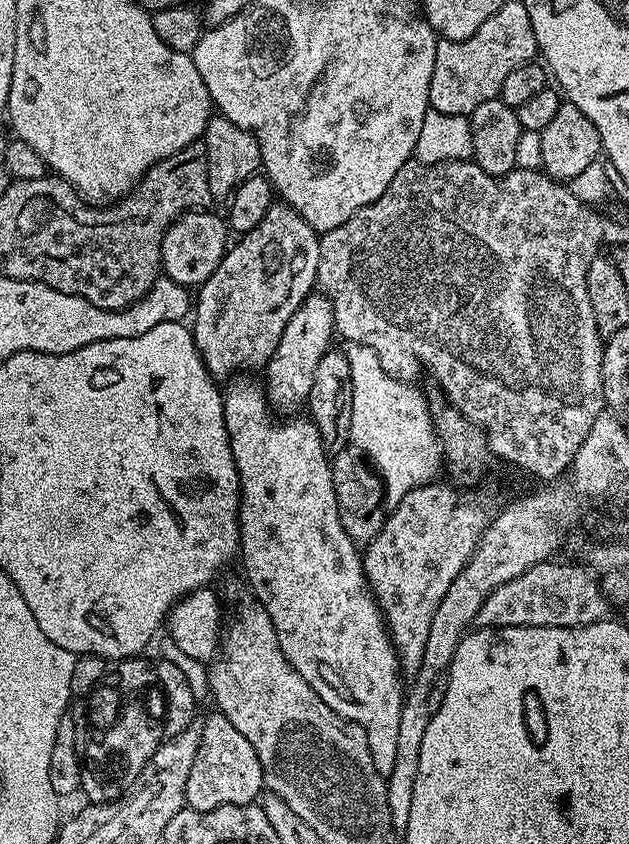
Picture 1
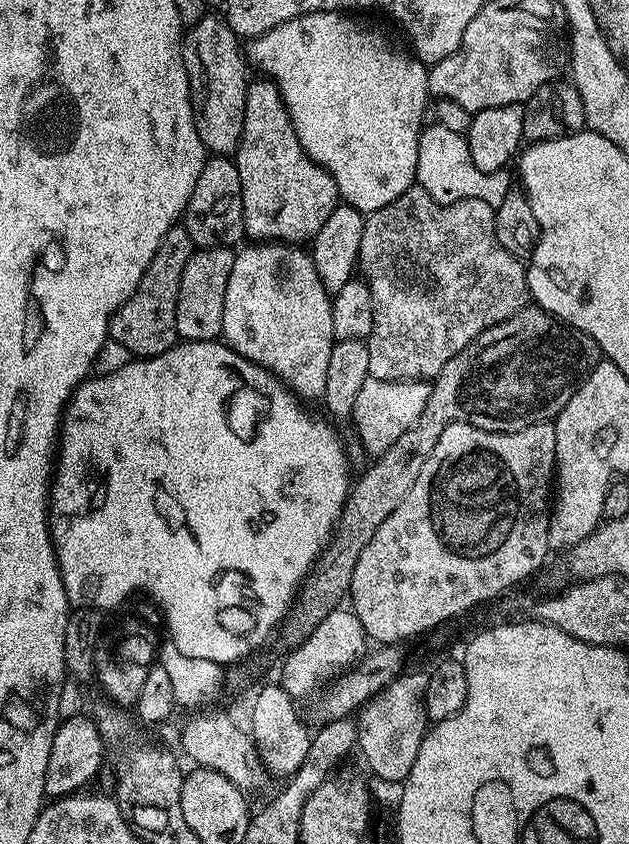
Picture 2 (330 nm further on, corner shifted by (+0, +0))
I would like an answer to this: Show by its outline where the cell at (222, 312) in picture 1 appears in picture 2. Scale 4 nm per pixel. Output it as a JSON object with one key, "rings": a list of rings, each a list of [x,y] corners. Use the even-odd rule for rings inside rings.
{"rings":[[[267,78],[249,83],[246,94],[246,114],[240,147],[234,153],[238,178],[242,178],[242,210],[244,234],[252,242],[283,242],[293,246],[311,241],[322,230],[322,222],[330,218],[340,200],[334,178],[322,166],[315,164],[298,142],[292,120],[276,85]]]}

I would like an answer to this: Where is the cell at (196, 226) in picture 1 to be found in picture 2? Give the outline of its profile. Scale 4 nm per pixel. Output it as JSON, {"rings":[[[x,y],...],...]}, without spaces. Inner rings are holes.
{"rings":[[[231,247],[196,248],[182,282],[178,286],[176,307],[176,335],[185,340],[214,340],[222,333],[222,310],[226,306],[226,282],[230,282],[230,269],[234,267],[236,252]]]}

